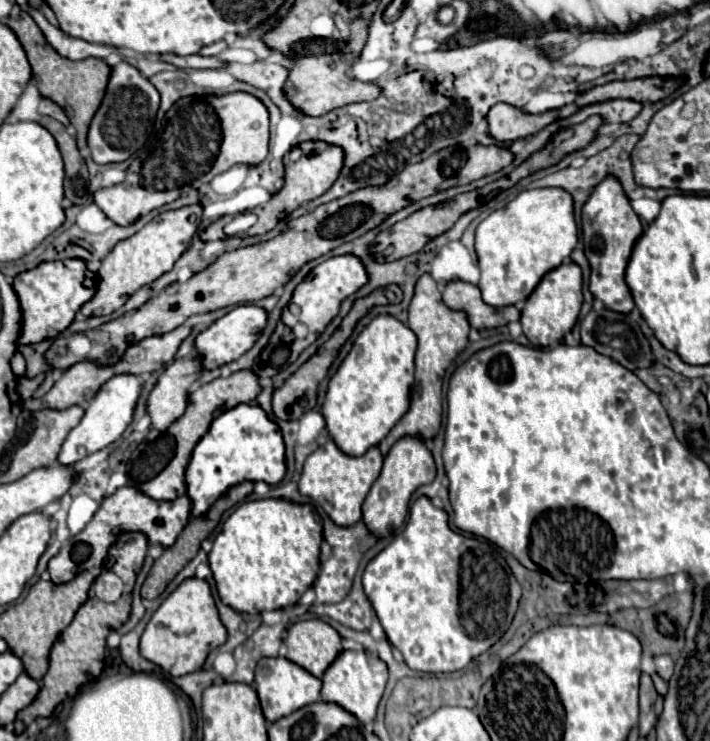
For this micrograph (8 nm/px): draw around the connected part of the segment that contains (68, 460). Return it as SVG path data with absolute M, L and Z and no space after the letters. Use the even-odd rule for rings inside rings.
M131 373L115 375L113 379L109 379L105 383L105 387L101 387L101 391L95 395L93 403L87 407L81 423L75 429L71 429L71 433L67 435L67 439L61 447L61 453L59 453L59 463L73 465L73 463L81 461L83 457L87 457L89 453L95 453L95 451L111 445L113 441L117 441L123 435L123 431L129 427L129 423L133 421L133 411L135 411L137 399L141 395L141 387L143 387L141 379Z

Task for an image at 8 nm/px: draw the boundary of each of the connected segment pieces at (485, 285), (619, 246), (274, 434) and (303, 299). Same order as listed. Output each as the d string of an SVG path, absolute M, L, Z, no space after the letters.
M557 187L531 189L519 193L503 209L483 219L475 233L475 251L479 257L479 289L483 301L491 307L521 307L533 293L545 273L559 267L577 245L577 223L573 217L573 199Z
M603 179L591 193L589 201L583 207L583 243L585 243L585 255L591 265L591 283L589 291L595 299L599 299L607 309L617 313L631 313L635 309L633 297L629 293L629 287L625 283L625 267L629 263L631 251L635 241L643 233L643 225L635 211L629 205L629 199L625 199L625 193L621 191L621 183L617 179Z
M237 405L221 413L197 443L189 461L185 481L187 495L193 501L191 515L205 515L205 511L233 485L241 481L265 481L269 485L279 483L285 477L285 443L281 429L259 405Z
M339 255L339 257L331 257L331 259L323 261L321 265L317 265L311 271L309 277L303 279L303 283L299 283L299 287L293 293L291 303L295 303L299 307L299 315L295 319L305 323L311 333L321 335L325 331L325 327L331 323L331 319L339 313L343 299L353 295L355 291L359 291L367 281L369 281L367 269L361 263L361 259L355 255Z

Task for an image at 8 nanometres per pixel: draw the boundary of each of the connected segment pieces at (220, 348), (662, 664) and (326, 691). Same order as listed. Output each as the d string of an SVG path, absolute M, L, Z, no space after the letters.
M239 305L233 311L225 313L221 319L217 319L207 331L199 333L195 339L195 345L203 357L203 367L217 369L225 363L239 359L243 353L247 353L255 345L265 325L267 325L267 311L257 305Z
M659 655L659 657L655 657L655 667L657 667L657 673L659 673L665 681L671 679L671 675L673 675L673 659L671 659L669 655Z
M343 651L331 663L331 667L325 671L325 675L321 677L321 681L323 681L321 701L335 703L335 705L343 707L347 713L355 715L361 723L369 723L375 719L377 705L379 705L381 695L383 695L385 685L387 685L387 675L389 675L387 665L381 659L377 659L377 657L367 659L367 653Z

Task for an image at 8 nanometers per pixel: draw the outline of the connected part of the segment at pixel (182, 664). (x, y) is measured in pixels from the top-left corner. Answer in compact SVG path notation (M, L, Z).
M191 577L191 579L185 579L153 613L153 617L149 619L141 635L139 653L147 661L169 671L173 677L181 677L181 675L199 671L207 655L215 647L223 645L225 639L227 639L227 631L217 615L217 607L211 597L209 583L197 577Z

